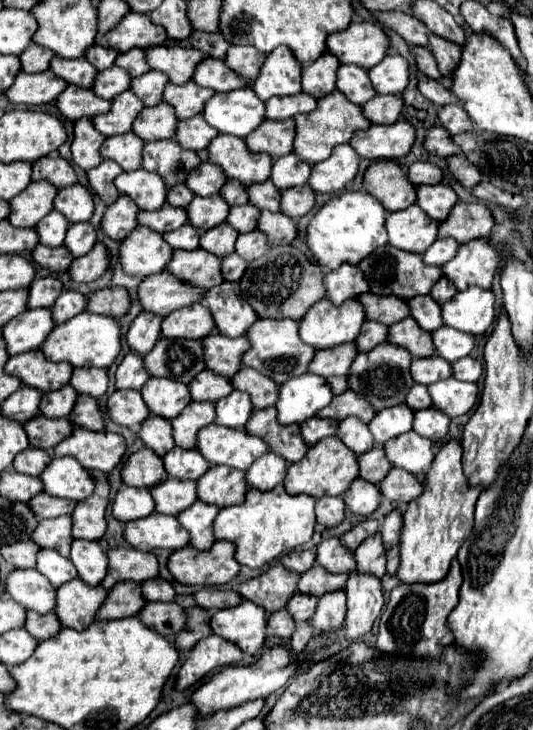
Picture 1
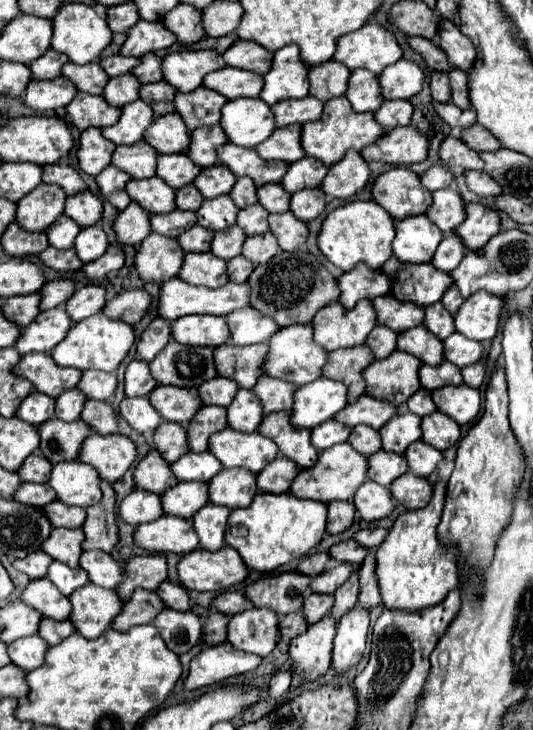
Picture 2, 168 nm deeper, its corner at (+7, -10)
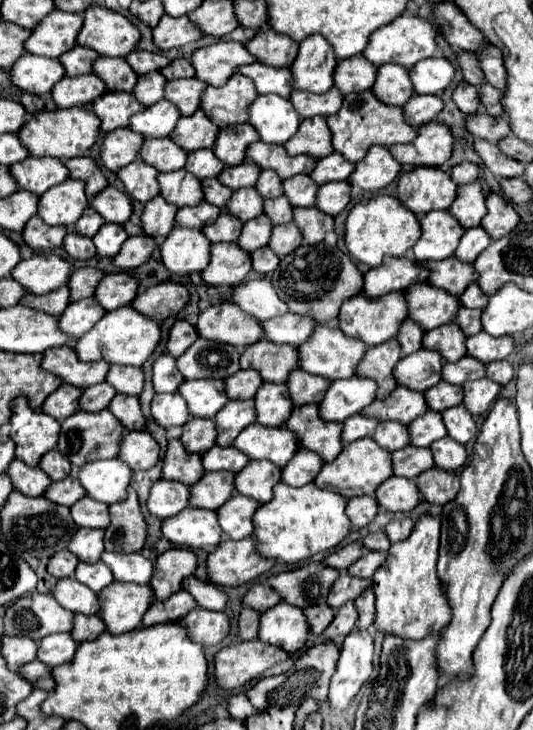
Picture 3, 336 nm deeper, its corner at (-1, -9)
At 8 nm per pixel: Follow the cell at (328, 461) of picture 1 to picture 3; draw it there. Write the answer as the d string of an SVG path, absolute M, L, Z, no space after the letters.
M366 437L366 439L358 439L350 445L346 445L334 461L330 461L322 467L322 471L318 473L314 483L322 489L336 491L336 493L340 493L348 499L350 497L360 497L360 495L370 495L372 497L376 487L392 475L394 475L394 471L392 471L390 451L382 449L372 437Z

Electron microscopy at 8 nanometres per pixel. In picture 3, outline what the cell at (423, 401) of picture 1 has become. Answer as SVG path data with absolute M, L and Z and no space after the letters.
M440 381L438 385L430 387L424 395L426 395L428 407L434 411L444 411L462 403L462 387L446 381Z

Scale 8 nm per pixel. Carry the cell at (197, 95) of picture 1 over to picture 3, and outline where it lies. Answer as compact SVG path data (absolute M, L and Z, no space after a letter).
M236 73L222 87L208 87L202 95L202 111L220 125L248 123L248 107L258 97L258 91L250 79Z

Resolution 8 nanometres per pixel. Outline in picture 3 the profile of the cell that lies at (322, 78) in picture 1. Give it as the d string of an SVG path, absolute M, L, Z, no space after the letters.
M358 55L354 59L344 59L338 63L334 71L334 83L344 95L352 91L354 93L366 91L366 89L372 89L376 71L378 71L376 65L366 61L364 55Z

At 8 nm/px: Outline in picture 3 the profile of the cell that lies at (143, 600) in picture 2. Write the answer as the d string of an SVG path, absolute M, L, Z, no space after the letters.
M180 589L172 597L152 603L142 619L142 625L150 627L150 625L158 625L158 623L168 623L168 621L180 621L192 609L196 609L194 599L190 599L190 595L186 595L186 591Z

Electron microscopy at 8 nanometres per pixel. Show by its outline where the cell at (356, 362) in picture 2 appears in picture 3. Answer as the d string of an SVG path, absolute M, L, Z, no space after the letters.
M390 339L382 345L370 347L364 355L364 359L358 365L360 377L370 377L378 383L378 399L386 399L394 387L398 387L392 371L400 359L400 343L396 339Z

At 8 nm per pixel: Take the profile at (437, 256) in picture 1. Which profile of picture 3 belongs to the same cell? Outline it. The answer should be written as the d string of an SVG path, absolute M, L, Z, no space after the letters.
M472 227L460 239L460 245L454 255L464 263L474 263L474 259L490 245L490 241L490 235L482 227Z

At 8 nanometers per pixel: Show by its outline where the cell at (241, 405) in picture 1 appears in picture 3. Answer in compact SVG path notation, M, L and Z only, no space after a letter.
M264 383L256 393L256 419L268 427L280 427L288 421L294 403L288 387L282 383Z

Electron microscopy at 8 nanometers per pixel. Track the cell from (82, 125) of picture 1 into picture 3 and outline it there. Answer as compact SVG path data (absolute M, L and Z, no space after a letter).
M114 129L106 135L102 143L102 161L110 171L118 171L132 163L138 157L138 151L144 143L144 135L138 135L132 129Z

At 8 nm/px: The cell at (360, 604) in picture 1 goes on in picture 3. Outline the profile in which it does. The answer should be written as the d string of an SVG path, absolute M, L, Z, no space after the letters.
M352 631L342 645L338 667L330 679L328 701L332 709L344 711L352 705L360 687L372 675L374 639L370 631Z

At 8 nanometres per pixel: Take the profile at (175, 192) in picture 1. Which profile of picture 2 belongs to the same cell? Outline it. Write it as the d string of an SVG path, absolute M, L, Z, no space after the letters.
M192 184L176 190L176 208L178 210L198 210L202 200L204 200L202 194Z

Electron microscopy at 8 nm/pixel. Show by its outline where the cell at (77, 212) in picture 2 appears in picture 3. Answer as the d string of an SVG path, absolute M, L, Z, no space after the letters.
M108 185L104 191L100 191L92 203L90 203L106 221L110 223L118 223L118 225L124 225L128 223L130 215L132 215L132 199L118 191L116 187Z

